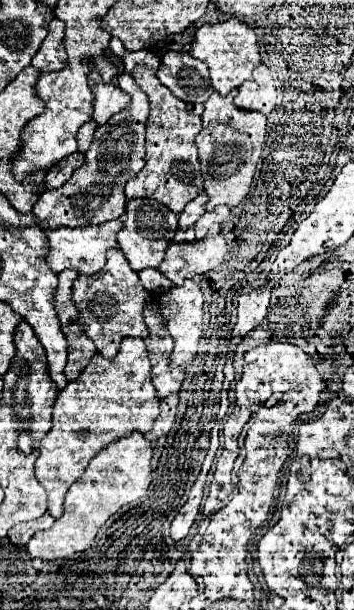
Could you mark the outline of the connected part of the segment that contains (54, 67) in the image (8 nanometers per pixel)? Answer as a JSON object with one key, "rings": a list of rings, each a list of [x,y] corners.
{"rings":[[[54,19],[48,27],[46,41],[40,47],[40,69],[42,71],[62,71],[68,63],[64,51],[64,21]]]}

